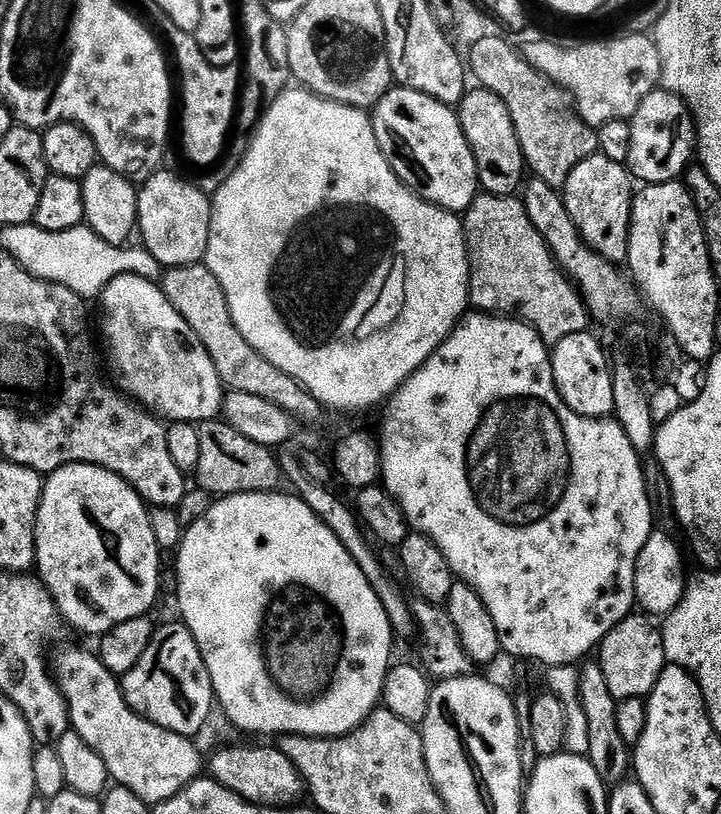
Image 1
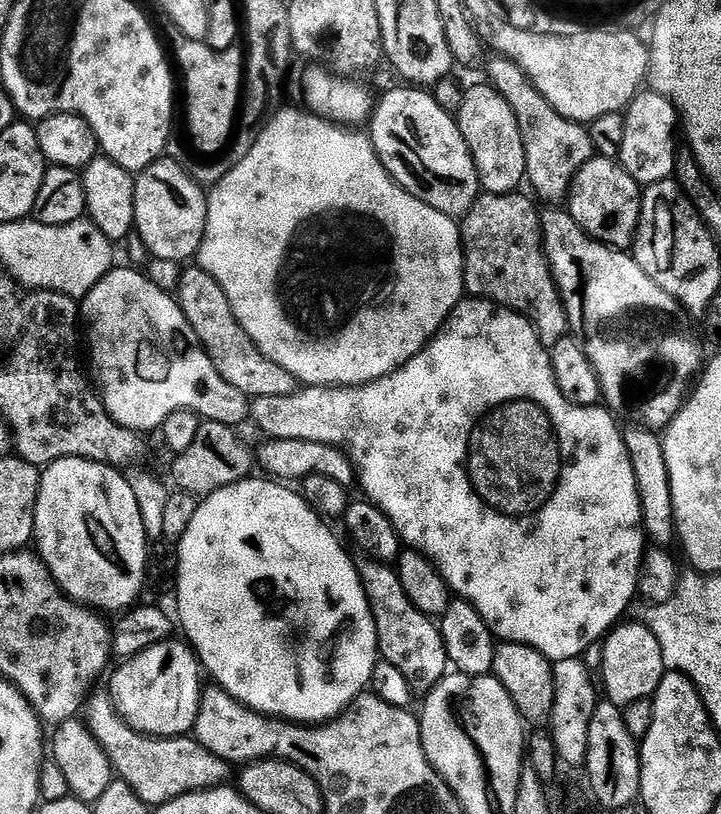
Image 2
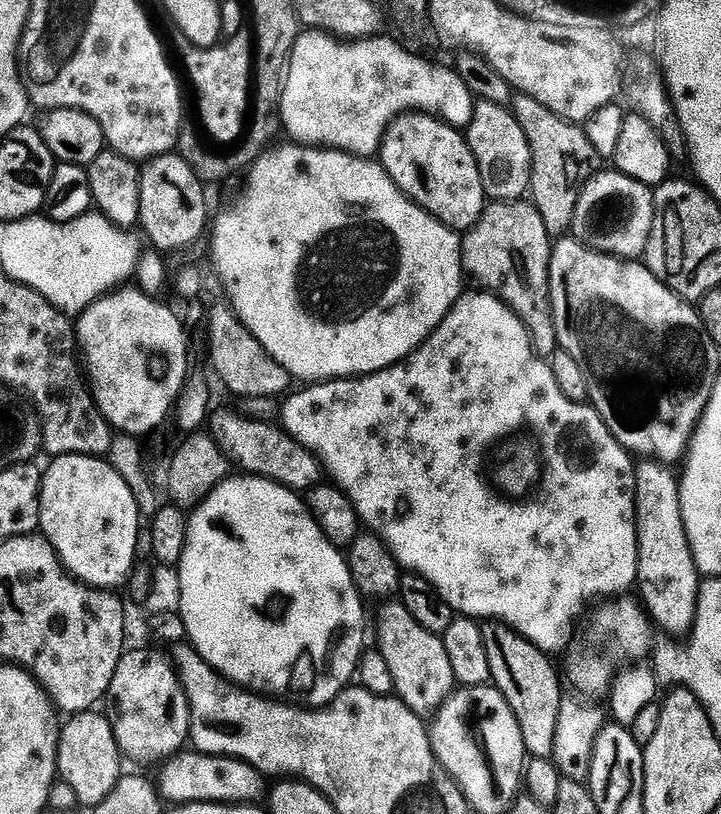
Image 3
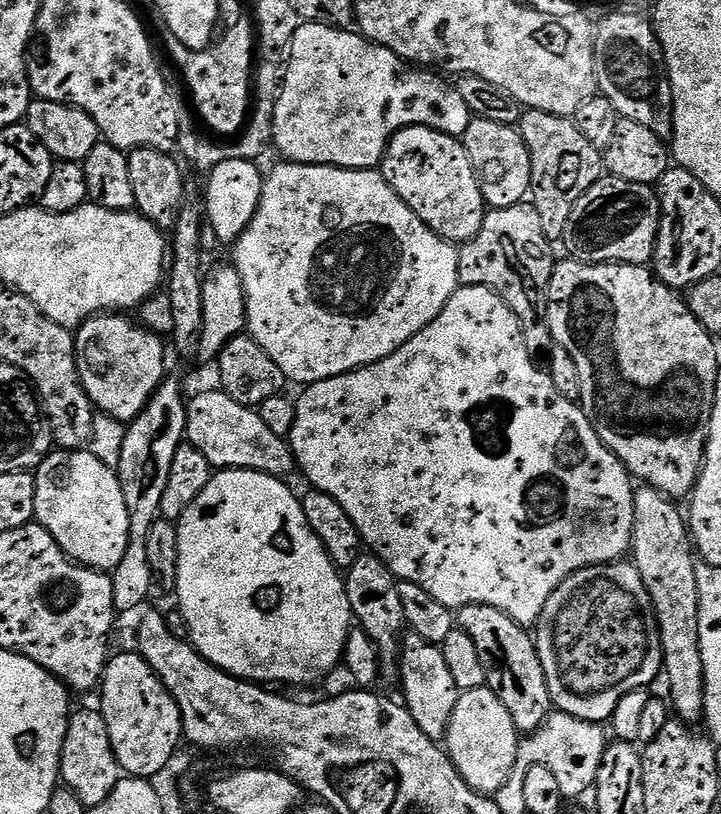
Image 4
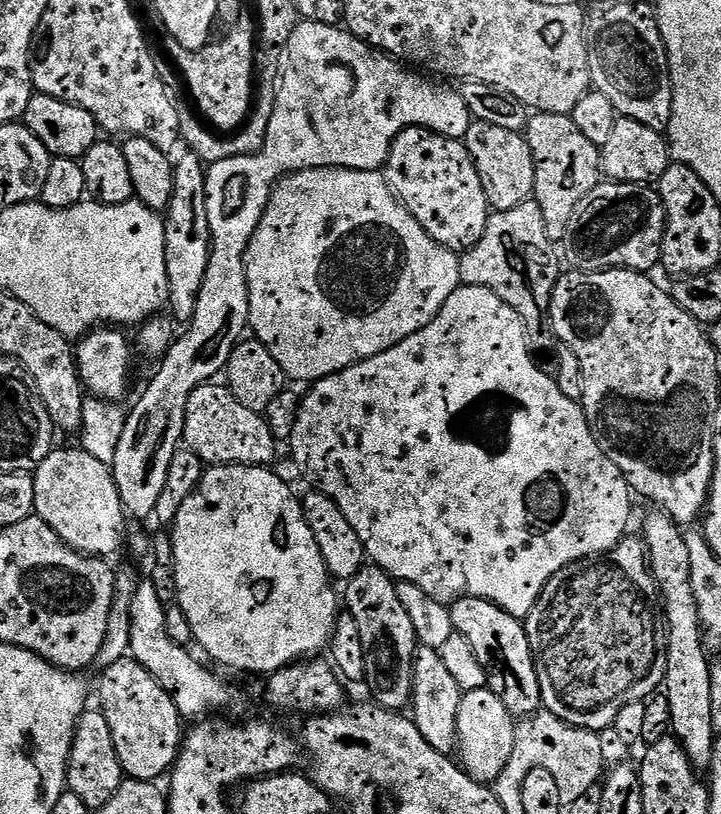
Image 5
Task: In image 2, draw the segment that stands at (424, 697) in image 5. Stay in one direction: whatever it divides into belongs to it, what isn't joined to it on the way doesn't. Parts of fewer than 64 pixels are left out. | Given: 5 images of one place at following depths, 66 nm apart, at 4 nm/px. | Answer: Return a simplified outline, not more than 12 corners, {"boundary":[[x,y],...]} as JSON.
{"boundary":[[355,557],[380,654],[417,689],[449,675],[439,627],[397,573]]}

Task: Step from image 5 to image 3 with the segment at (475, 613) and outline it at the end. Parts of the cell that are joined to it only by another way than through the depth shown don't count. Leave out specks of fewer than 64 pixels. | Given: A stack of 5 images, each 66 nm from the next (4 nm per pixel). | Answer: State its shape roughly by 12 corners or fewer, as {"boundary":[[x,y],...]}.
{"boundary":[[506,624],[483,638],[525,753],[551,757],[561,673]]}

